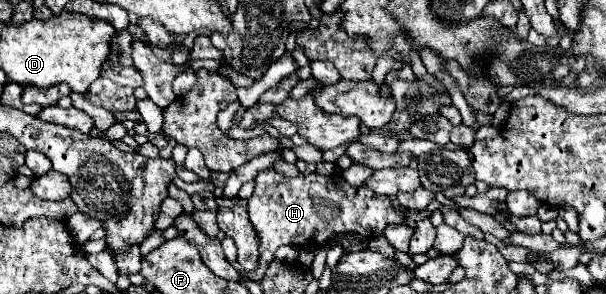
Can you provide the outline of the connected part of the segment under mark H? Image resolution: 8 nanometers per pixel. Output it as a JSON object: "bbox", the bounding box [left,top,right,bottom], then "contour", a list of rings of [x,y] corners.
{"bbox":[247,170,403,260],"contour":[[[275,170],[259,172],[255,178],[257,186],[249,198],[247,212],[251,224],[257,230],[259,242],[263,244],[261,260],[273,260],[279,246],[303,246],[313,248],[327,244],[329,238],[341,232],[353,232],[363,238],[375,238],[383,234],[385,226],[401,224],[403,220],[395,214],[387,196],[379,196],[367,186],[351,186],[341,176],[319,176],[299,174],[297,178],[285,178]]]}

